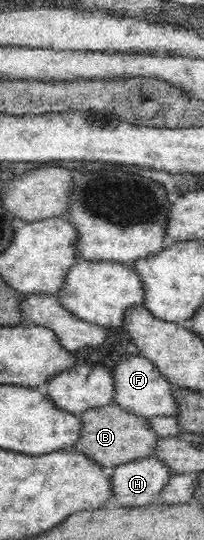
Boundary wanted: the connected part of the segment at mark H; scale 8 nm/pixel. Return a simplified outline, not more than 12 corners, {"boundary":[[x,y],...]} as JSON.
{"boundary":[[155,455],[108,473],[125,507],[157,502],[171,475]]}

